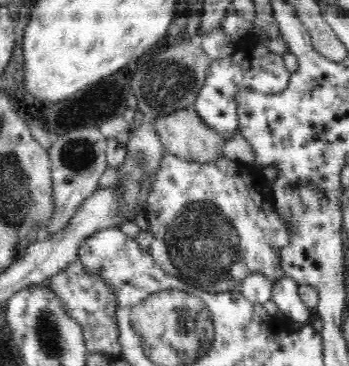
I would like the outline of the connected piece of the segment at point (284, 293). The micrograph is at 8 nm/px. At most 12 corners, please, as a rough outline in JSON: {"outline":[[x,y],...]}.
{"outline":[[296,280],[273,281],[272,300],[289,321],[309,323]]}

